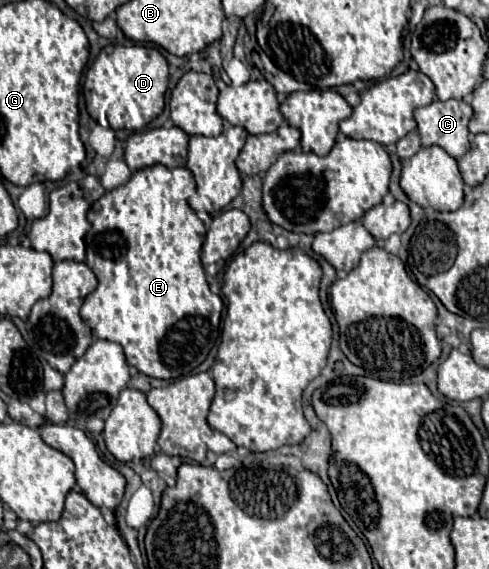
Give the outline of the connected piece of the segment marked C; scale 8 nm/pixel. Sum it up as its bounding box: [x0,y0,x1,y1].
[414,100,472,158]

